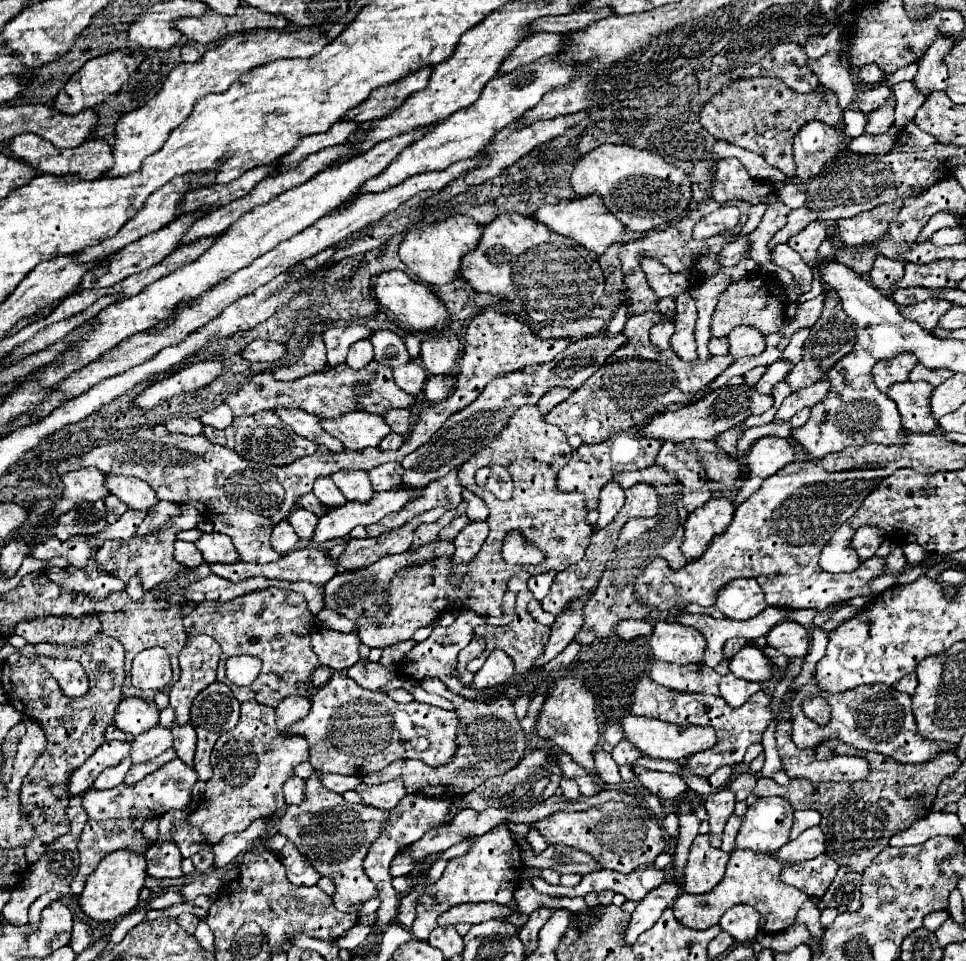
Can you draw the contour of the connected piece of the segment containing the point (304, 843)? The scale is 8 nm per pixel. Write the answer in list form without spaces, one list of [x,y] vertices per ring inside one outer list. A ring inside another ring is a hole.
[[[316,770],[306,780],[306,802],[300,806],[288,806],[286,814],[280,818],[278,832],[294,844],[302,856],[318,870],[318,874],[328,876],[334,880],[334,906],[340,912],[352,912],[350,904],[360,904],[376,896],[376,886],[370,884],[362,864],[370,844],[382,834],[382,828],[388,820],[388,812],[380,808],[370,808],[368,804],[350,804],[336,794],[322,786],[320,772]]]

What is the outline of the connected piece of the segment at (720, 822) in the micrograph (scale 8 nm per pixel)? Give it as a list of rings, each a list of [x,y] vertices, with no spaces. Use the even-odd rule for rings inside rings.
[[[720,790],[720,792],[714,792],[706,798],[704,806],[706,806],[706,812],[708,812],[708,822],[710,822],[710,844],[714,848],[720,848],[722,844],[722,832],[724,832],[724,824],[728,820],[728,816],[734,812],[734,794],[730,790]]]

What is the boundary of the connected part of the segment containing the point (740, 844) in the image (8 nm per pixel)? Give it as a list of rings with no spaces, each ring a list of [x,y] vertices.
[[[758,798],[742,818],[734,850],[778,852],[788,842],[792,814],[794,810],[786,798]]]

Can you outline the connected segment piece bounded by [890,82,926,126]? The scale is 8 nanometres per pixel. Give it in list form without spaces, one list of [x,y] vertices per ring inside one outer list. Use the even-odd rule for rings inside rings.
[[[902,82],[890,86],[894,96],[896,96],[896,124],[904,126],[908,120],[914,118],[914,112],[922,106],[926,96],[914,88],[914,82]]]

